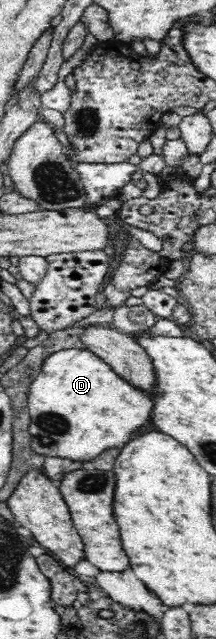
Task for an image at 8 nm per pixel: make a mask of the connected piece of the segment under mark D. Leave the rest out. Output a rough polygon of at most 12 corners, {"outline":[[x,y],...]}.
{"outline":[[89,349],[48,354],[31,449],[91,460],[154,402]]}

